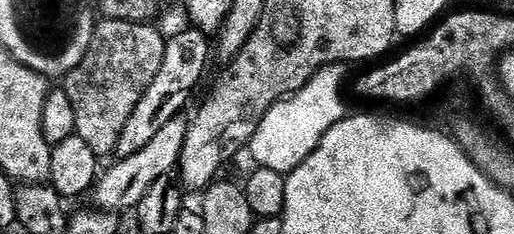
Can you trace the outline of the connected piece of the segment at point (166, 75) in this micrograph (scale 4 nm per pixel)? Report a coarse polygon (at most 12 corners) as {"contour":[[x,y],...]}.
{"contour":[[209,34],[167,38],[154,83],[122,127],[117,158],[185,112],[208,67]]}

